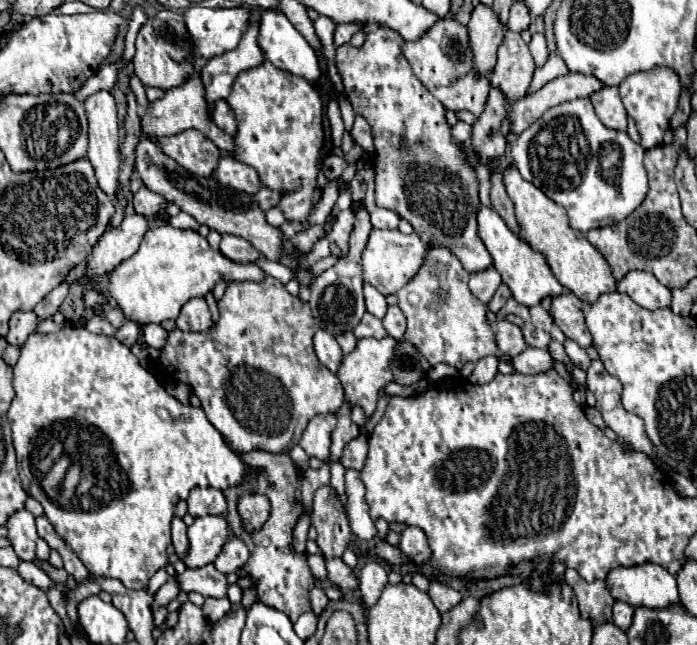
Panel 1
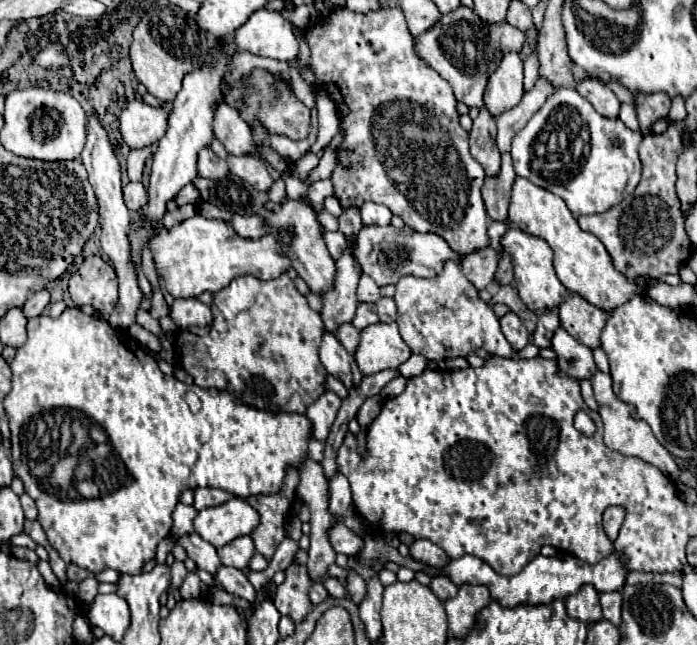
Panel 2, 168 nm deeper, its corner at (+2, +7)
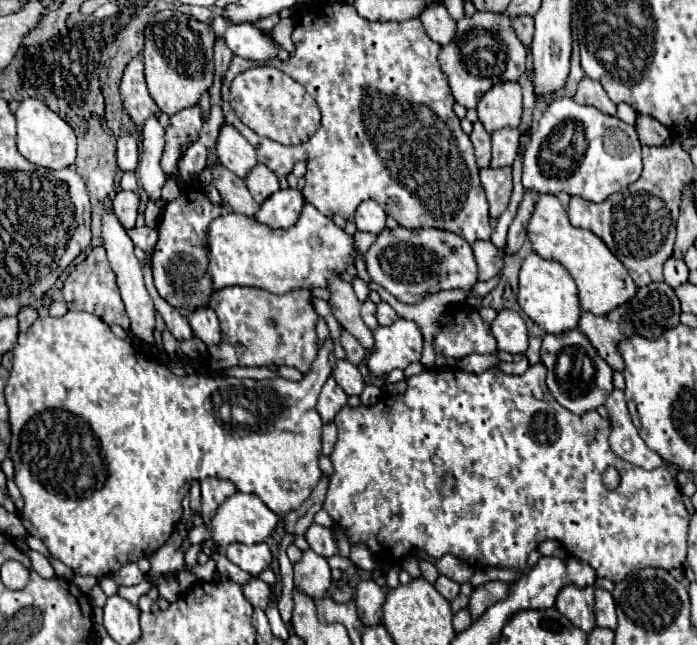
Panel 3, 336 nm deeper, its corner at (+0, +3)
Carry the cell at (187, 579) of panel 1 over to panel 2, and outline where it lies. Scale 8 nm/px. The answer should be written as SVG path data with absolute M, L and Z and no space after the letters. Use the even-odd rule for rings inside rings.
M220 567L216 571L216 579L218 579L220 589L254 603L254 587L248 581L248 577L244 575L244 571L234 569L234 567Z

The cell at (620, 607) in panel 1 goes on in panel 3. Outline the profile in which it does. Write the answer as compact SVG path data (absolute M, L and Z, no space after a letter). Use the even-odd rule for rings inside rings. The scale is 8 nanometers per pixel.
M596 589L596 623L598 627L608 627L608 629L616 629L618 621L616 621L616 605L612 599L612 593L604 591L604 589Z

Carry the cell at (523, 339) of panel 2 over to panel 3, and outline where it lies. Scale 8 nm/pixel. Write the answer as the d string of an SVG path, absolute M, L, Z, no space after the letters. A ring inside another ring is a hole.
M504 309L498 313L498 317L492 323L492 335L496 337L500 351L518 355L518 353L526 353L526 349L528 349L526 323L512 309Z

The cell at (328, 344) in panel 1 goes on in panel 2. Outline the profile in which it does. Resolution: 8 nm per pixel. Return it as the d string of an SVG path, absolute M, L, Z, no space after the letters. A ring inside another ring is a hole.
M324 333L322 345L320 345L320 361L326 367L326 371L334 377L338 377L346 389L352 389L352 373L350 373L350 355L346 349L340 345L340 341Z

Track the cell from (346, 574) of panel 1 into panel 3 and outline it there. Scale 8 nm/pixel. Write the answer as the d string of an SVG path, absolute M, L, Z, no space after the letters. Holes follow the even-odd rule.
M360 581L354 591L354 601L358 607L358 617L364 625L380 623L380 609L384 603L386 591L378 587L374 581Z

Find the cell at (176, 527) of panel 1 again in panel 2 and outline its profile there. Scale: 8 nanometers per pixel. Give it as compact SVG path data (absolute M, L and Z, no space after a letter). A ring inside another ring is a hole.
M192 533L192 535L186 535L178 541L188 551L188 557L196 561L198 569L204 569L204 571L210 571L210 573L214 573L214 569L220 569L222 561L220 561L216 549L208 541L204 541L200 535Z

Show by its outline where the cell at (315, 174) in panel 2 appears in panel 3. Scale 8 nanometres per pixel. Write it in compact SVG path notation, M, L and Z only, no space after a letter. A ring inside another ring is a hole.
M304 203L304 209L290 229L270 229L266 225L260 225L258 221L252 221L246 215L238 213L222 213L216 217L206 231L208 237L208 275L212 279L214 291L220 291L224 287L232 285L246 285L246 287L258 287L266 289L270 293L288 293L296 287L324 287L330 273L342 273L348 263L352 263L352 255L356 251L354 239L346 235L340 227L332 223L330 217L320 213L312 203Z

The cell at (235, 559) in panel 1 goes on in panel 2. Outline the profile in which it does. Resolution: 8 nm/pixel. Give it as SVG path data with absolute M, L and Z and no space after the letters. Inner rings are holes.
M238 537L218 551L222 563L236 567L236 569L246 569L250 559L254 557L254 553L256 553L256 549L254 549L252 537Z

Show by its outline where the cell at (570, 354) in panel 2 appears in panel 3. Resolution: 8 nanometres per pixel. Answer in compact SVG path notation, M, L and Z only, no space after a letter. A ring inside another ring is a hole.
M564 331L558 335L544 335L542 343L542 363L548 369L546 385L560 405L570 409L576 415L582 415L590 409L604 405L604 397L614 389L612 387L612 369L608 363L592 349L590 341L578 331Z

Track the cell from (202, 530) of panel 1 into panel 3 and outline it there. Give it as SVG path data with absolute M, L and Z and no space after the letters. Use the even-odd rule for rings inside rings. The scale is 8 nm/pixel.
M234 493L232 497L228 497L228 501L224 501L218 507L214 517L204 521L210 533L210 539L214 541L216 547L228 547L234 541L244 545L262 543L272 535L272 531L276 529L276 523L278 523L278 515L272 513L256 495L246 495L246 493Z

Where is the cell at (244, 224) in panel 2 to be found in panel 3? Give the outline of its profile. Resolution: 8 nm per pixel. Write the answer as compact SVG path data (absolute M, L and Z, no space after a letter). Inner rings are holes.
M280 189L260 205L258 213L254 213L254 219L272 229L286 229L296 223L302 205L304 197L298 189Z

